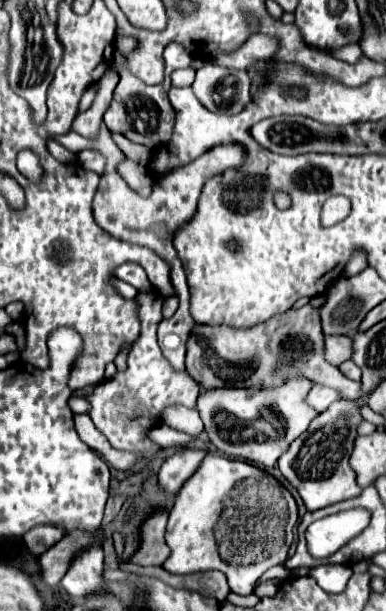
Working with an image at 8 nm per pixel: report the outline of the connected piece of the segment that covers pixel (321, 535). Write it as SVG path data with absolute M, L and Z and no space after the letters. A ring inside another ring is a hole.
M352 508L322 520L316 520L306 530L308 552L314 558L328 558L348 540L358 536L370 524L370 510Z

